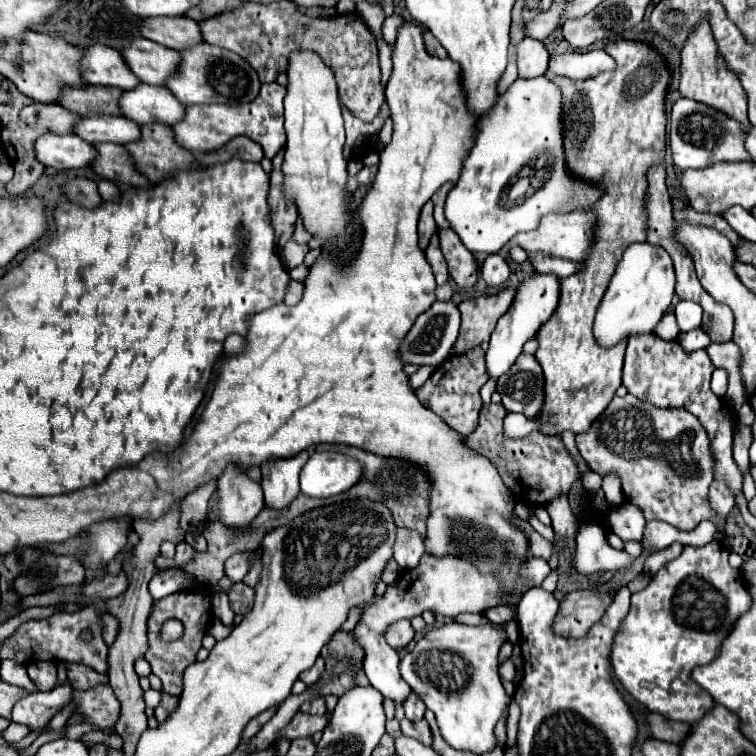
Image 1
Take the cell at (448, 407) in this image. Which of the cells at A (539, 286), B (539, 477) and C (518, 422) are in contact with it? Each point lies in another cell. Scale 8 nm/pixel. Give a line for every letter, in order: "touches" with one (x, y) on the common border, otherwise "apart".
A: touches (486, 366)
B: touches (477, 422)
C: apart

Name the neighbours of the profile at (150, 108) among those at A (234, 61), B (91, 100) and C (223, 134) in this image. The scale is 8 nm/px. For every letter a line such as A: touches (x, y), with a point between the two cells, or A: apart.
A: touches (175, 96)
B: touches (119, 103)
C: touches (181, 119)

